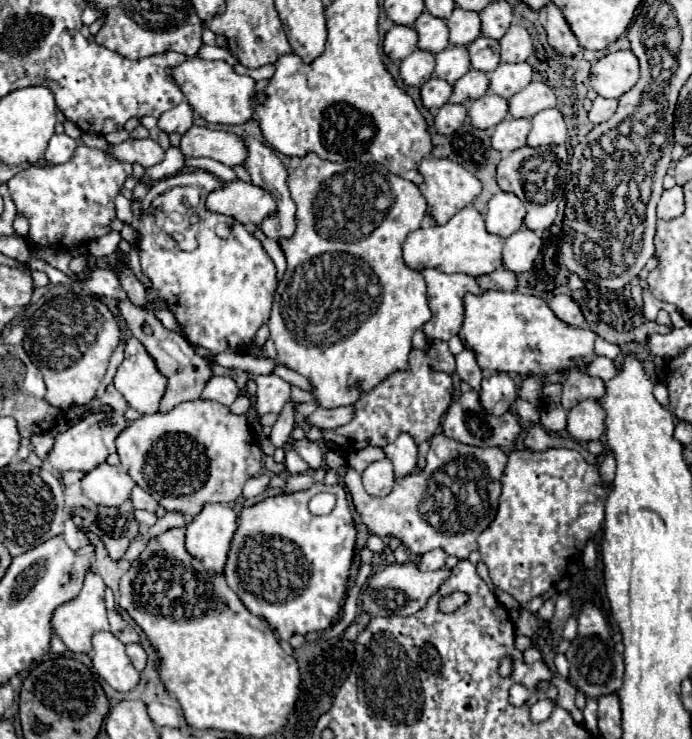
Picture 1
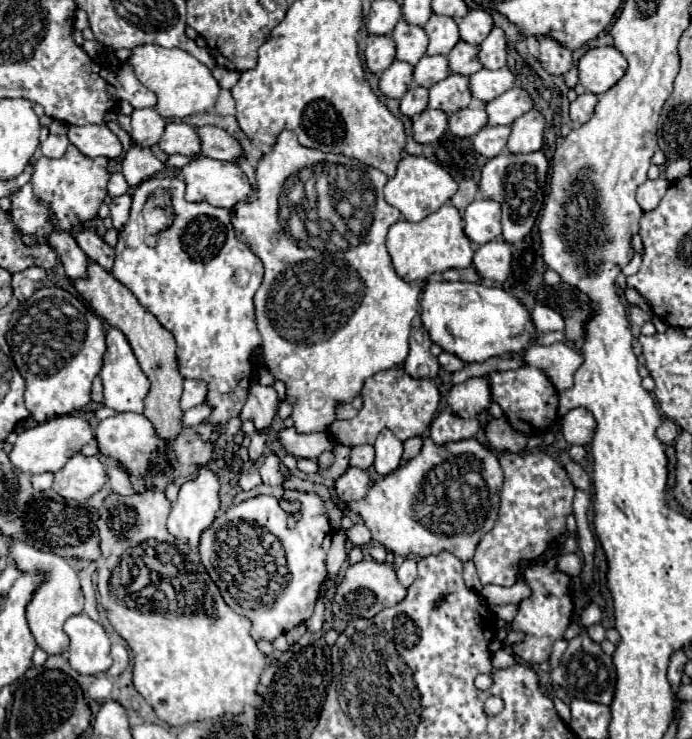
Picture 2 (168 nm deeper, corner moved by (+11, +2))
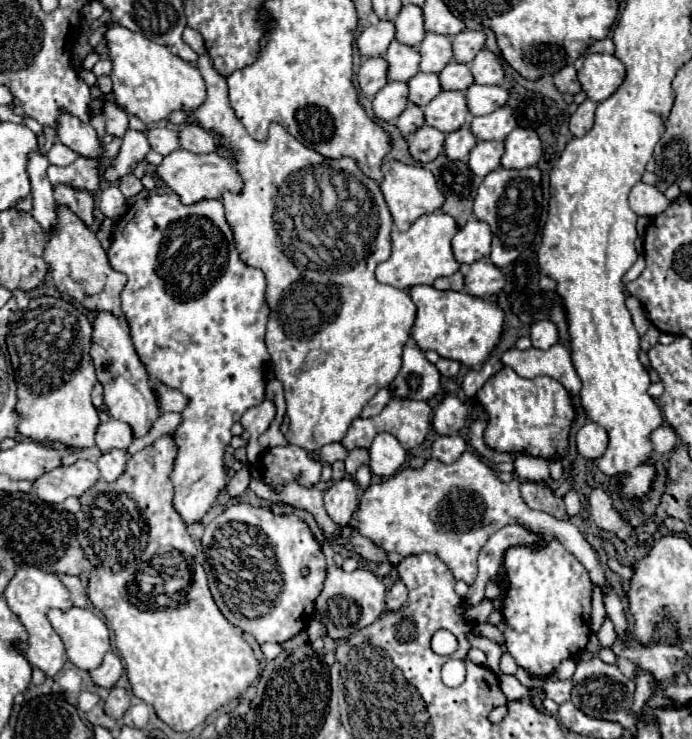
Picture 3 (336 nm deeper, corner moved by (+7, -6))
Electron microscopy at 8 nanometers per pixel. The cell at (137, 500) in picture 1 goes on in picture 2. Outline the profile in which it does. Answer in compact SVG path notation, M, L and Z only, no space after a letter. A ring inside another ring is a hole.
M107 465L107 485L119 495L133 493L133 485L129 481L129 475L125 473L125 469L121 469L117 465Z

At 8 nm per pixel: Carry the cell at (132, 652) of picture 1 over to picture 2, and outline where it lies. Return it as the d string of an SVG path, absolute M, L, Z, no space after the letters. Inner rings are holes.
M113 645L111 647L111 657L113 657L113 665L109 667L107 675L119 675L129 665L129 653L123 645Z

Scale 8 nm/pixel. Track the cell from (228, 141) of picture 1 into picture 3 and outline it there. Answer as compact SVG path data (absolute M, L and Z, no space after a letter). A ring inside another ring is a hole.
M155 125L151 129L147 129L147 137L151 143L151 149L161 153L163 157L181 149L179 145L179 133L175 129L169 129L165 125Z

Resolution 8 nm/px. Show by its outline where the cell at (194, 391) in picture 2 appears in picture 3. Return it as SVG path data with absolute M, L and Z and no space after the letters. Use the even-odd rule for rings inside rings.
M157 385L155 393L157 393L157 399L159 399L161 411L181 413L181 411L189 405L189 397L185 397L181 391L171 389L171 387L167 387L167 385Z

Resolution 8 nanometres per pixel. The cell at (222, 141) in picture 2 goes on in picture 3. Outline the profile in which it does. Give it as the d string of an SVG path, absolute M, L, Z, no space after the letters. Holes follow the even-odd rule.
M189 125L179 135L181 135L181 147L191 153L201 155L201 153L213 153L217 149L213 137L209 133L205 133L201 127Z

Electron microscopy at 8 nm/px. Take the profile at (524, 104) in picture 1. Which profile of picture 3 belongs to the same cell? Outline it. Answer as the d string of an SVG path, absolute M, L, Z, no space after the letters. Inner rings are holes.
M505 105L489 115L473 117L469 127L481 141L503 141L517 127L517 119L513 117L513 109Z

